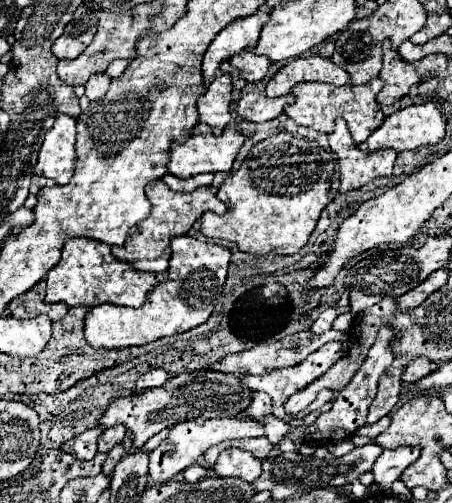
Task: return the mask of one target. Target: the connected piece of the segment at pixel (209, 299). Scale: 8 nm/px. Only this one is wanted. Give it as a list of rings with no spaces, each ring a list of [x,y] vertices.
[[[190,236],[172,238],[172,258],[168,268],[168,280],[160,282],[146,298],[142,308],[126,308],[114,304],[98,304],[88,310],[84,322],[84,334],[94,348],[128,348],[150,344],[164,336],[174,336],[204,324],[216,300],[222,296],[226,270],[230,264],[230,250],[212,242],[200,242]]]

